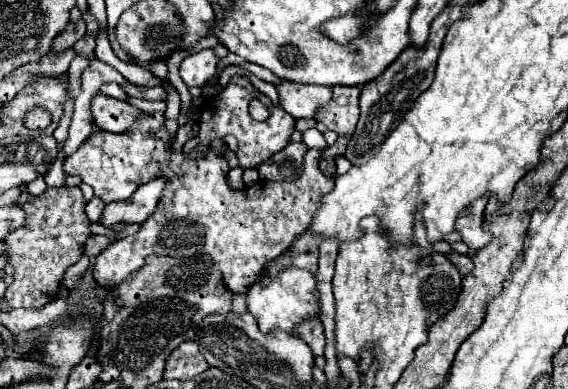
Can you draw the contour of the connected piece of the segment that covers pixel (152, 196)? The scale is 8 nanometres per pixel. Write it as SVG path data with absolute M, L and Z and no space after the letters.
M158 177L158 179L144 183L144 187L140 187L140 191L136 191L136 195L132 195L132 199L126 199L124 203L120 201L120 203L106 205L106 209L102 213L102 225L114 227L120 221L144 223L156 211L160 195L164 193L166 185L168 185L166 179Z

